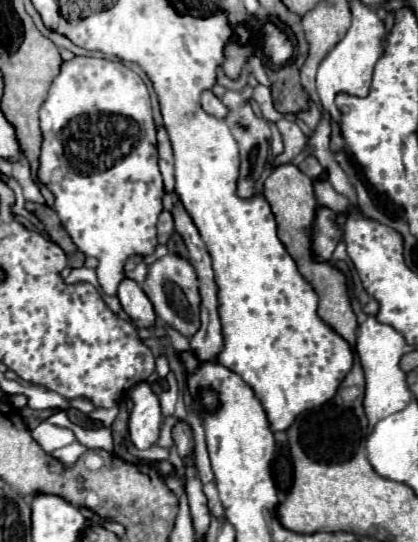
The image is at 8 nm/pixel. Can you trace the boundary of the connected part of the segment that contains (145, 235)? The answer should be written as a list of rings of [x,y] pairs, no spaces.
[[[74,57],[70,61],[64,61],[60,67],[58,77],[52,81],[52,87],[48,91],[48,97],[40,109],[40,127],[42,127],[42,153],[40,153],[40,167],[38,167],[38,179],[40,183],[44,183],[52,195],[54,195],[54,211],[60,215],[62,225],[66,227],[68,235],[72,237],[74,245],[90,257],[98,259],[98,281],[100,287],[104,289],[106,295],[116,295],[116,289],[120,285],[120,281],[126,277],[124,273],[124,263],[130,255],[152,255],[158,247],[156,241],[156,223],[158,223],[158,215],[162,213],[162,197],[164,197],[164,185],[162,185],[162,177],[160,177],[160,169],[158,169],[158,149],[156,149],[156,125],[154,125],[154,117],[152,117],[152,105],[150,105],[150,95],[148,95],[148,87],[144,85],[144,81],[140,79],[140,75],[136,75],[132,69],[128,69],[126,65],[122,65],[120,61],[110,61],[110,59],[100,59],[100,57]]]

